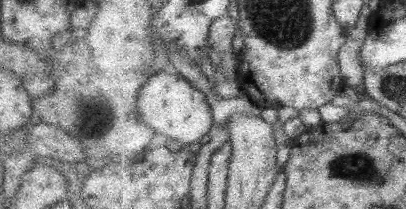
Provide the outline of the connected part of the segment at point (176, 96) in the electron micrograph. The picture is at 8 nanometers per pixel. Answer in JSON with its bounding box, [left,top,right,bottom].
[137,70,214,148]

